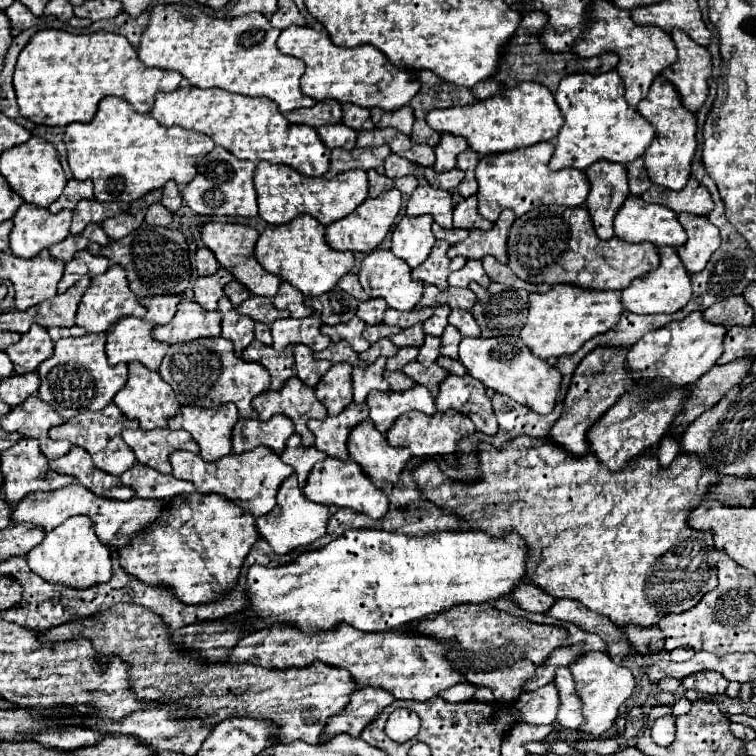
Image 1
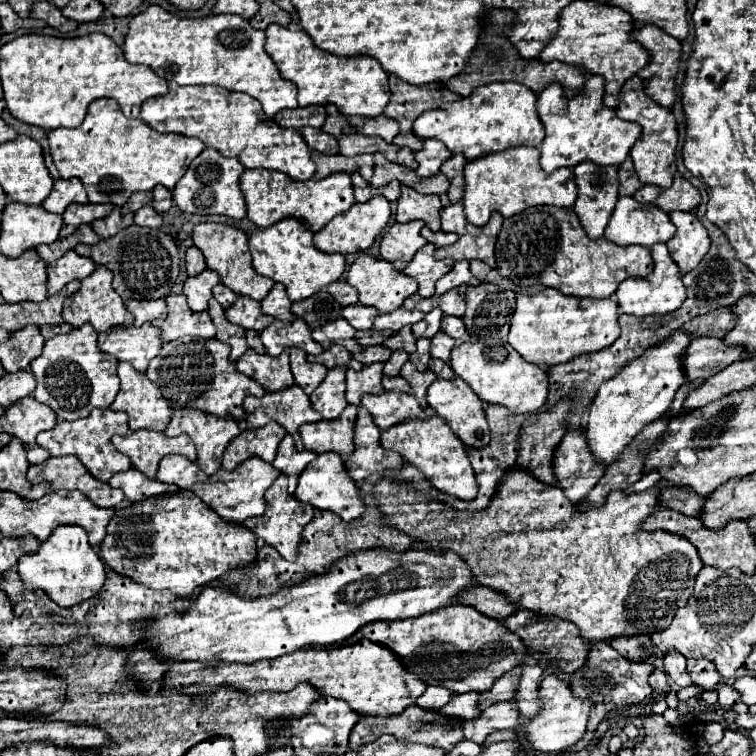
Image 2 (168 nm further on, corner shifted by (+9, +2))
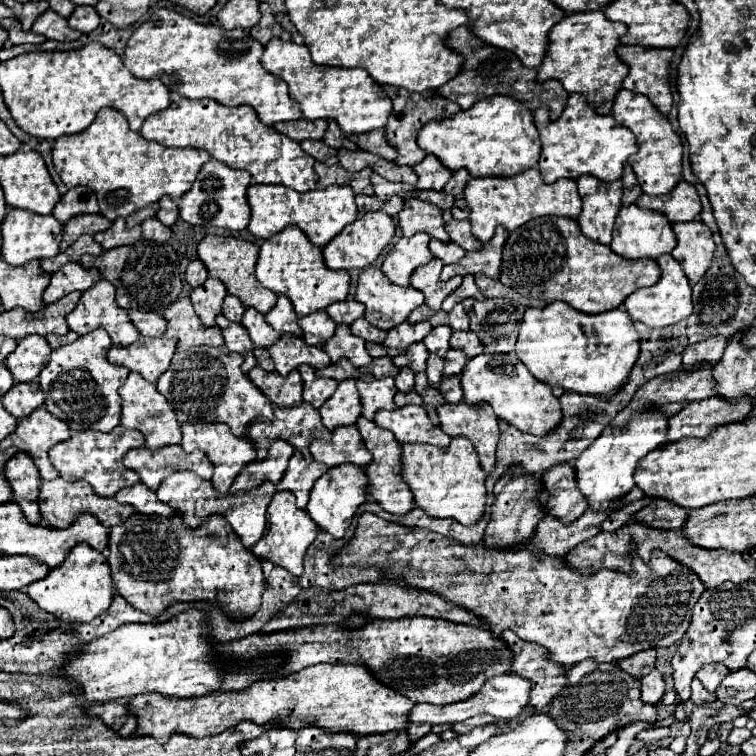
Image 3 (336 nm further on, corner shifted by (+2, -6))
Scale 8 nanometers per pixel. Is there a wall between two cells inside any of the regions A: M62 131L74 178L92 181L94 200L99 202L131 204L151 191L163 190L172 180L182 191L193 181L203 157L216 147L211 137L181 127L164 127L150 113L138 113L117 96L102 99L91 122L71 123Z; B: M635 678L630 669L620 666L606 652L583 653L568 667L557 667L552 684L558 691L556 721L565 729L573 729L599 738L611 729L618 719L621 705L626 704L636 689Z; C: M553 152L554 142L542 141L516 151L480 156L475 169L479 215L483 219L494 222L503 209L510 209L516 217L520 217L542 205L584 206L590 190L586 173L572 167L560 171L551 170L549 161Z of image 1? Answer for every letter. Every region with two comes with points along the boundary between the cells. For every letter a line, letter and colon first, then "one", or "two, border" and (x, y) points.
A: one
B: two, border (568, 667), (582, 715), (576, 730)
C: one

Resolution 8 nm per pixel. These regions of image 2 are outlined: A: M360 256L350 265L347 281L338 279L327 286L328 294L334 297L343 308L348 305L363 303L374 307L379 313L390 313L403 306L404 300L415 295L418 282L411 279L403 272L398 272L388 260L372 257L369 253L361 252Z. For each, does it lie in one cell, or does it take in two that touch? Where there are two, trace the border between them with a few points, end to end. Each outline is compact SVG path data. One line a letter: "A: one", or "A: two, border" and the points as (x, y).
A: two, border (346, 282), (358, 293), (359, 302)

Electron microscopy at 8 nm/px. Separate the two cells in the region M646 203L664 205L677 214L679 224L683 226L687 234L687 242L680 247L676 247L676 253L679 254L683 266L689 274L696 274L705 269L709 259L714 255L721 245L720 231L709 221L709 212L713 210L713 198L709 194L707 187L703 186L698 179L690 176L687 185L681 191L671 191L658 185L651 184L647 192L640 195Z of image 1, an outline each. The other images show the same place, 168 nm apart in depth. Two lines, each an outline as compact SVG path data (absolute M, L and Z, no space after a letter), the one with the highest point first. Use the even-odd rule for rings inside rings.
M690 176L687 185L681 191L671 191L658 185L651 184L647 192L640 195L646 203L664 205L679 213L692 213L693 215L706 216L713 210L713 198L707 187L703 186L698 179Z
M679 213L677 218L686 231L687 242L676 247L676 253L689 274L699 273L719 249L720 231L706 216Z

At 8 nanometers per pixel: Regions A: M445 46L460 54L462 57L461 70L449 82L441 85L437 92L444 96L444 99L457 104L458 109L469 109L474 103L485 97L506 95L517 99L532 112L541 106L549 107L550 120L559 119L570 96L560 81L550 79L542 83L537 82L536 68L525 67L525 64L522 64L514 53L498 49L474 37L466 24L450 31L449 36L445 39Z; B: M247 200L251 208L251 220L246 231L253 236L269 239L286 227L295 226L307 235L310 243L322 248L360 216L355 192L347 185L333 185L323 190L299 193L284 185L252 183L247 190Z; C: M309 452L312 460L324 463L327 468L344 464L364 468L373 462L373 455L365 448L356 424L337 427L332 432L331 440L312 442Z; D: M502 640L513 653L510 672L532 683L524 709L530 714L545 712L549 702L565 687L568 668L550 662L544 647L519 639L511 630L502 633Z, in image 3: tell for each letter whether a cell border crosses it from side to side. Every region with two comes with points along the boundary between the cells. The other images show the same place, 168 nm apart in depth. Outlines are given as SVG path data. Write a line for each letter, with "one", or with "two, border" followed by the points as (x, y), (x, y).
A: one
B: one
C: one
D: one

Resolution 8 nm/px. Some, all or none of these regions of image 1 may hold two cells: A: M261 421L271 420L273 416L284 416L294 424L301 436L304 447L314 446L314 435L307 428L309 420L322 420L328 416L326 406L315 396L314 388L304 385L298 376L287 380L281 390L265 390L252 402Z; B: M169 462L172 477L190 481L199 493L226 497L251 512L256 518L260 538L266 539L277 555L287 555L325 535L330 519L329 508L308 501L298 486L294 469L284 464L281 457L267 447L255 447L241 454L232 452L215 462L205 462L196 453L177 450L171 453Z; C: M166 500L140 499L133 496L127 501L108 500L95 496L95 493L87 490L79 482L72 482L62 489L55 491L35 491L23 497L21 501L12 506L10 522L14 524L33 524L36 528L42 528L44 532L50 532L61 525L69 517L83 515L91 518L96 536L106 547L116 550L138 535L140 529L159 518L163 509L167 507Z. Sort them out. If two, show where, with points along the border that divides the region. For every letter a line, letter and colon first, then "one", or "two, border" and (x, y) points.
A: one
B: two, border (293, 474), (288, 476), (278, 486), (272, 509), (256, 518)
C: one

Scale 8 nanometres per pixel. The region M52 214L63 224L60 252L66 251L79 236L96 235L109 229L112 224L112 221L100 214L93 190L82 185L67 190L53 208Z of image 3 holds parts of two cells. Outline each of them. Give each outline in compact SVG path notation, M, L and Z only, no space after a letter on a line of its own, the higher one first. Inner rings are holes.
M79 185L61 196L52 211L53 217L62 224L82 214L100 214L97 197L92 189Z
M82 214L69 219L63 224L63 238L60 243L60 252L66 251L75 243L79 236L84 234L96 235L111 227L112 221L101 214Z

